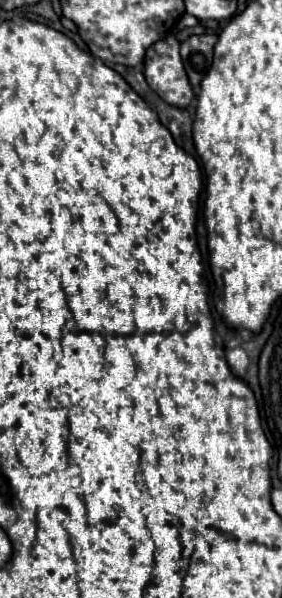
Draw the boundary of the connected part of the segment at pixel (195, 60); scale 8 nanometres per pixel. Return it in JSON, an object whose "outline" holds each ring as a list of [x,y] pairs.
{"outline":[[[192,35],[180,45],[180,55],[184,61],[184,69],[188,73],[190,85],[198,91],[202,77],[212,67],[212,49],[214,49],[216,37],[214,35]]]}

